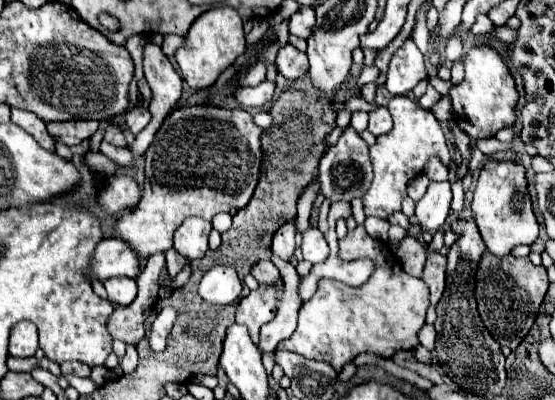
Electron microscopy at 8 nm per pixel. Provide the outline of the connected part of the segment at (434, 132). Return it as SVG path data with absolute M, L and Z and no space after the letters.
M394 96L388 102L388 112L394 118L394 128L386 136L376 138L376 144L370 148L370 160L374 166L374 180L364 196L364 214L388 218L392 212L400 210L406 196L406 184L424 170L424 164L430 154L438 154L444 164L450 162L450 152L446 146L444 132L440 122L430 110L420 108L414 100L406 96Z

